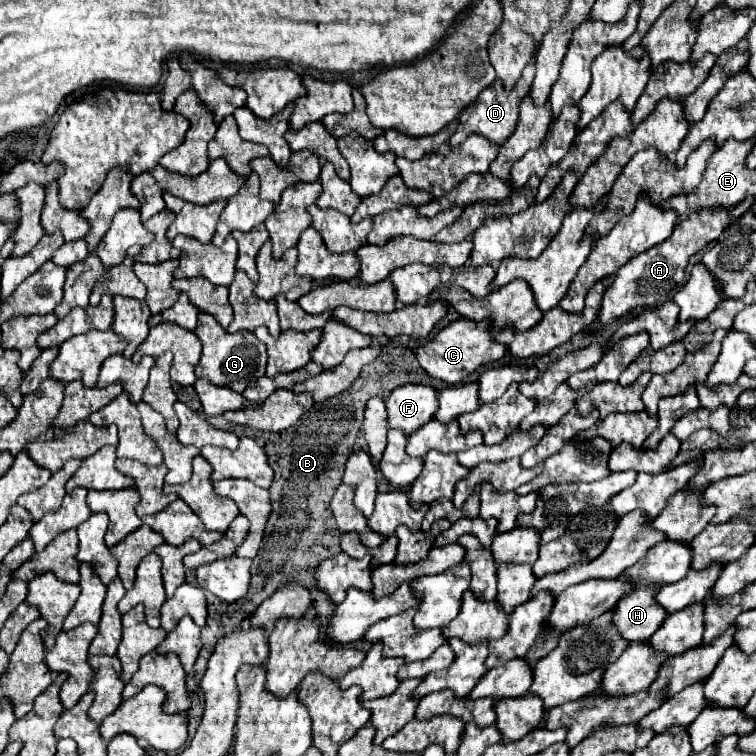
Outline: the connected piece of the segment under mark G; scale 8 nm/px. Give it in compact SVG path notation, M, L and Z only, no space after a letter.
M200 313L194 333L202 343L202 357L200 357L200 363L196 365L198 379L208 379L210 383L216 383L220 387L228 387L236 393L242 393L254 379L264 375L266 347L250 331L228 333L216 323L216 319L212 315Z

